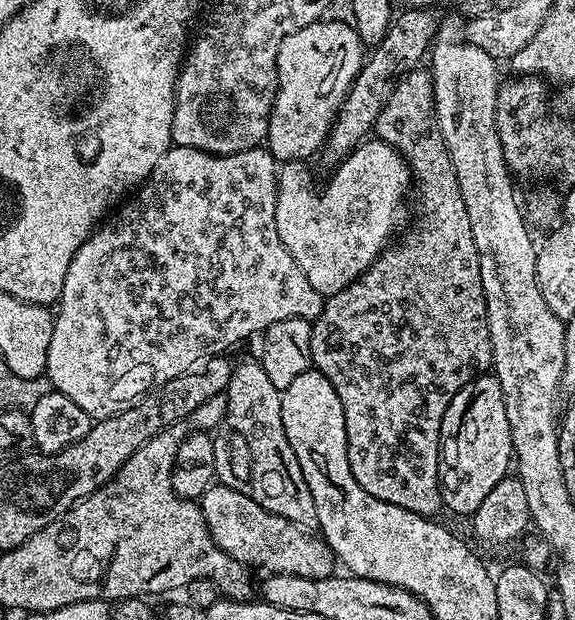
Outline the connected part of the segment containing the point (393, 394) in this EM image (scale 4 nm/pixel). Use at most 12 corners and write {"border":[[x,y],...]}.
{"border":[[429,70],[373,134],[418,216],[323,302],[310,362],[372,497],[443,510],[444,413],[491,370]]}

